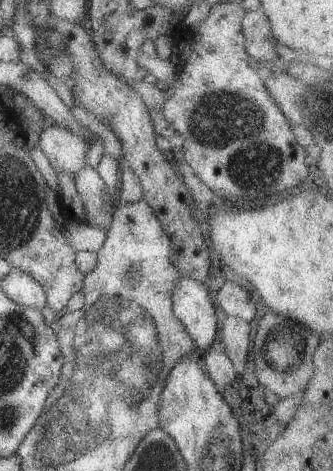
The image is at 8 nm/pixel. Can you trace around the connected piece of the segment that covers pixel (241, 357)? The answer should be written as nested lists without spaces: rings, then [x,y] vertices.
[[[226,316],[220,330],[220,340],[224,344],[224,353],[233,363],[236,376],[245,370],[245,361],[249,350],[249,323],[239,317]]]

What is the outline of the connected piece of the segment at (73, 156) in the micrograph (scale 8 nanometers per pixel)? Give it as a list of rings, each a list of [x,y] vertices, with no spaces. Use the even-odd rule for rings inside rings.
[[[49,123],[39,131],[37,144],[56,173],[70,173],[75,178],[80,170],[88,166],[85,152],[91,146],[70,130],[58,130]]]

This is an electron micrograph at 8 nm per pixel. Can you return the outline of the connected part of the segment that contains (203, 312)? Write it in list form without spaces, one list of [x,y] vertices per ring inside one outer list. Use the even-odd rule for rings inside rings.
[[[182,275],[170,296],[173,314],[187,331],[197,356],[211,349],[215,340],[217,320],[210,298],[206,286]]]

